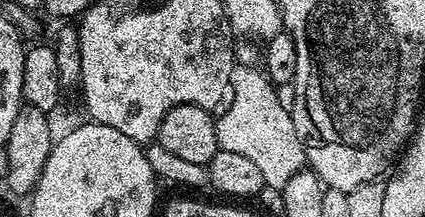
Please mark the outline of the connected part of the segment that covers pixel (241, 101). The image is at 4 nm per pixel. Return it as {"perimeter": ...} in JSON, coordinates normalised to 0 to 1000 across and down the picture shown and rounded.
{"perimeter":[[[553,295],[546,327],[546,479],[536,512],[511,525],[504,581],[515,687],[574,714],[621,806],[626,871],[661,880],[720,760],[720,705],[696,622],[682,507],[654,452],[656,419],[614,313]]]}

